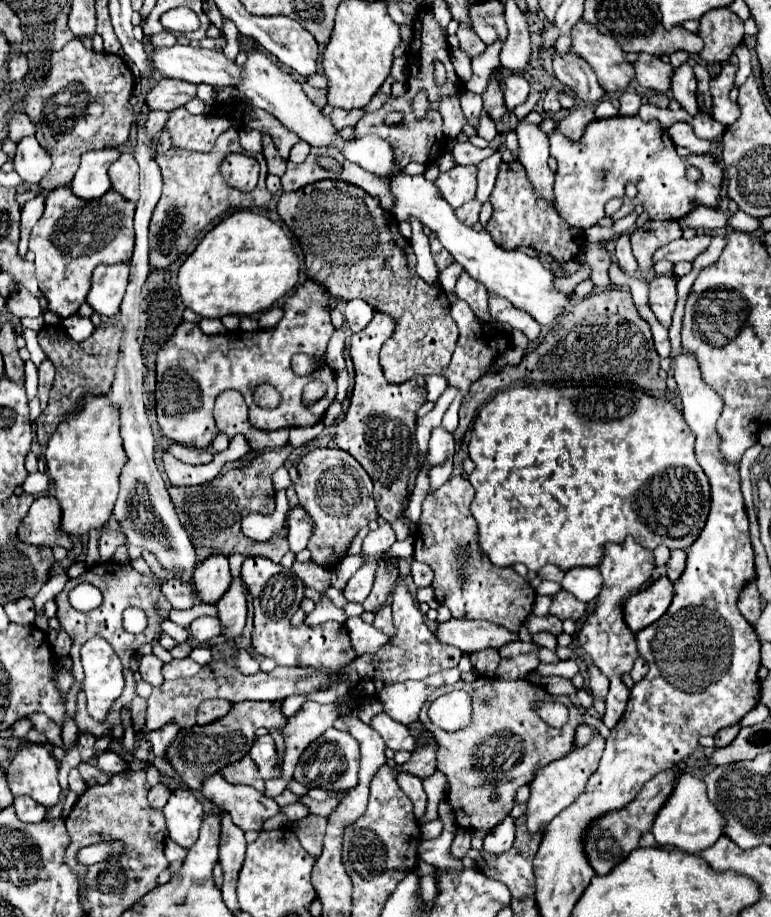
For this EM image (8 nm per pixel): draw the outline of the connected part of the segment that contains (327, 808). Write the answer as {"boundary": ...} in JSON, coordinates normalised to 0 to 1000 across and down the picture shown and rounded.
{"boundary":[[[438,866],[438,868],[436,868],[436,870],[431,870],[431,872],[423,872],[423,875],[410,875],[410,872],[405,872],[402,868],[392,868],[392,870],[389,870],[389,875],[399,879],[402,888],[424,892],[425,885],[431,885],[431,881],[436,879],[436,875],[441,875],[441,868],[444,868],[444,866]]]}

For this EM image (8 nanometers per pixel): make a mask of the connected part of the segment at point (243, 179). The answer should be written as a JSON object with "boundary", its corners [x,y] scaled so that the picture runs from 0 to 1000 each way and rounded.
{"boundary":[[[314,168],[296,170],[296,174],[288,179],[288,192],[304,205],[311,205],[316,209],[327,207],[335,198],[332,174],[324,172],[324,170],[314,170]]]}

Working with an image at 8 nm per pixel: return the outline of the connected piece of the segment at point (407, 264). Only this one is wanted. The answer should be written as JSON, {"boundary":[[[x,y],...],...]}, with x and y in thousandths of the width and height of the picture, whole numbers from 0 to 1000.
{"boundary":[[[415,196],[381,209],[366,209],[358,227],[371,246],[379,249],[379,253],[384,255],[394,273],[399,303],[418,305],[425,318],[441,327],[470,325],[488,340],[498,340],[514,349],[514,360],[498,373],[493,384],[493,397],[503,414],[519,419],[540,408],[555,410],[571,408],[576,403],[576,397],[581,397],[581,393],[586,390],[594,371],[594,358],[584,345],[581,325],[571,310],[555,312],[547,303],[540,301],[540,279],[534,275],[534,268],[516,253],[516,240],[493,225],[490,216],[480,214],[454,198]]]}

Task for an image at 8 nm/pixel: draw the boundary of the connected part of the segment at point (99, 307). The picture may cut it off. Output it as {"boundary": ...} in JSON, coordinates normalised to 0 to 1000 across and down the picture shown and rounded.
{"boundary":[[[166,286],[137,288],[137,292],[125,292],[119,297],[119,316],[114,321],[114,332],[132,345],[150,345],[156,340],[156,329],[161,325],[166,310]]]}

